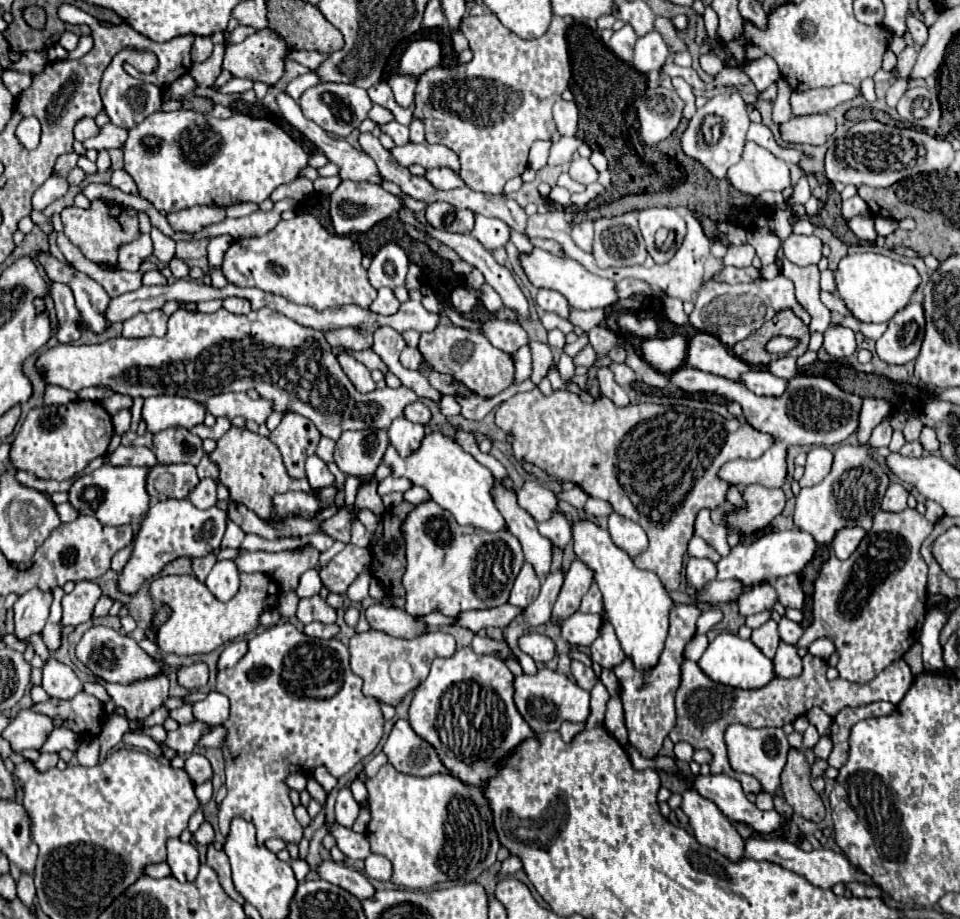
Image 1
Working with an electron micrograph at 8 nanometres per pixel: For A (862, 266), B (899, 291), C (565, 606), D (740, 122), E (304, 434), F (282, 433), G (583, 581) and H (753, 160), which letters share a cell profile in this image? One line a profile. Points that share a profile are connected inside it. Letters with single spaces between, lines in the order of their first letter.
A B
C G
D
E F
H

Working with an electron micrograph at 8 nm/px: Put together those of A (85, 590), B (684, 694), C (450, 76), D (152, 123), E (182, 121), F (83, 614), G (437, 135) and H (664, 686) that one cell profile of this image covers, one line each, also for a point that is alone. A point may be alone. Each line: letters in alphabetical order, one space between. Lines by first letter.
A F
B
C G
D E
H

